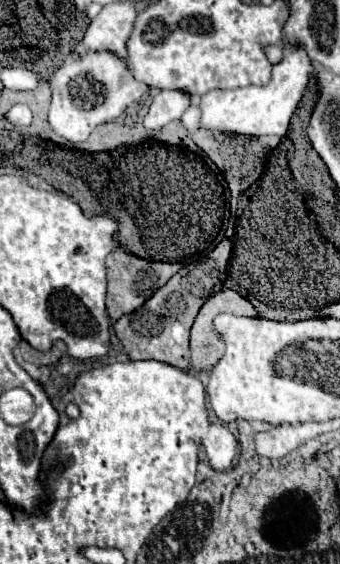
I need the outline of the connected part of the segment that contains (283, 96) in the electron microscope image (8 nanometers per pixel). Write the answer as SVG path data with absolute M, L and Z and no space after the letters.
M293 47L277 65L267 85L249 85L239 89L213 89L201 97L201 125L211 131L241 135L277 135L283 137L289 119L295 113L311 75L311 59L303 47Z

